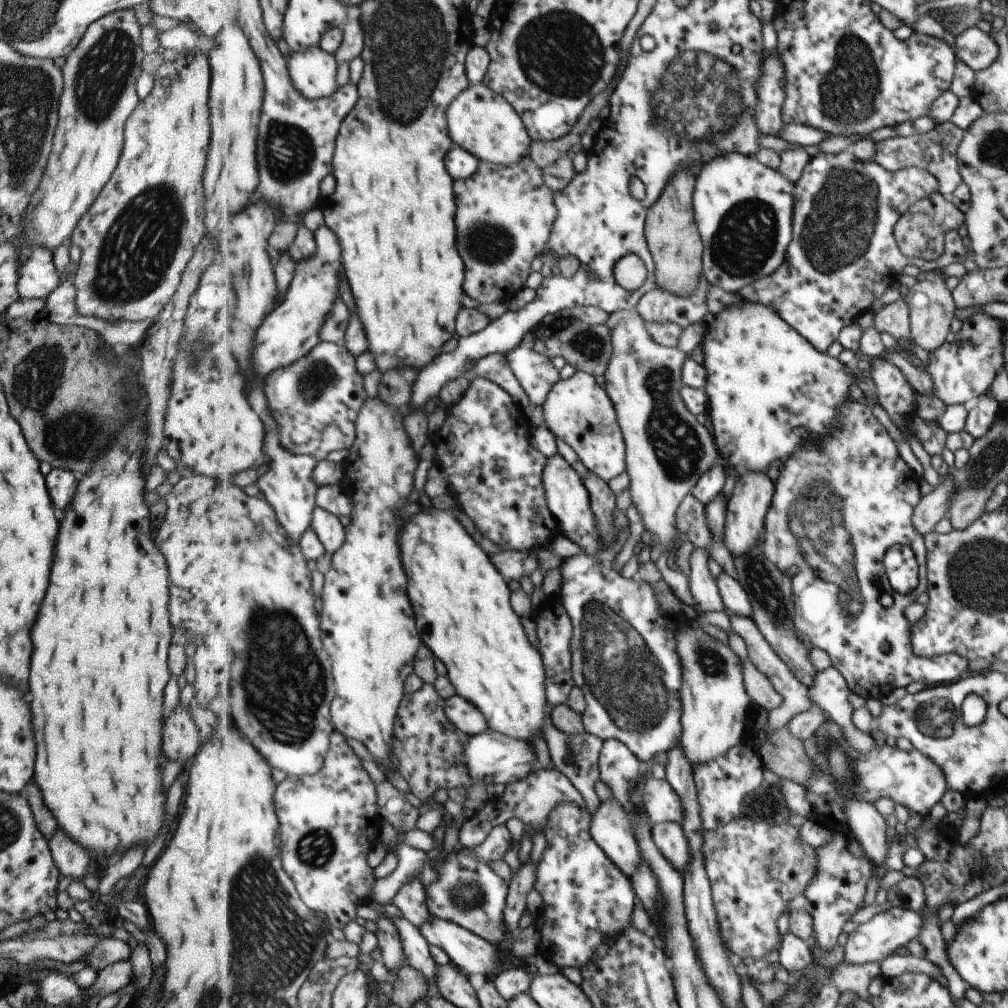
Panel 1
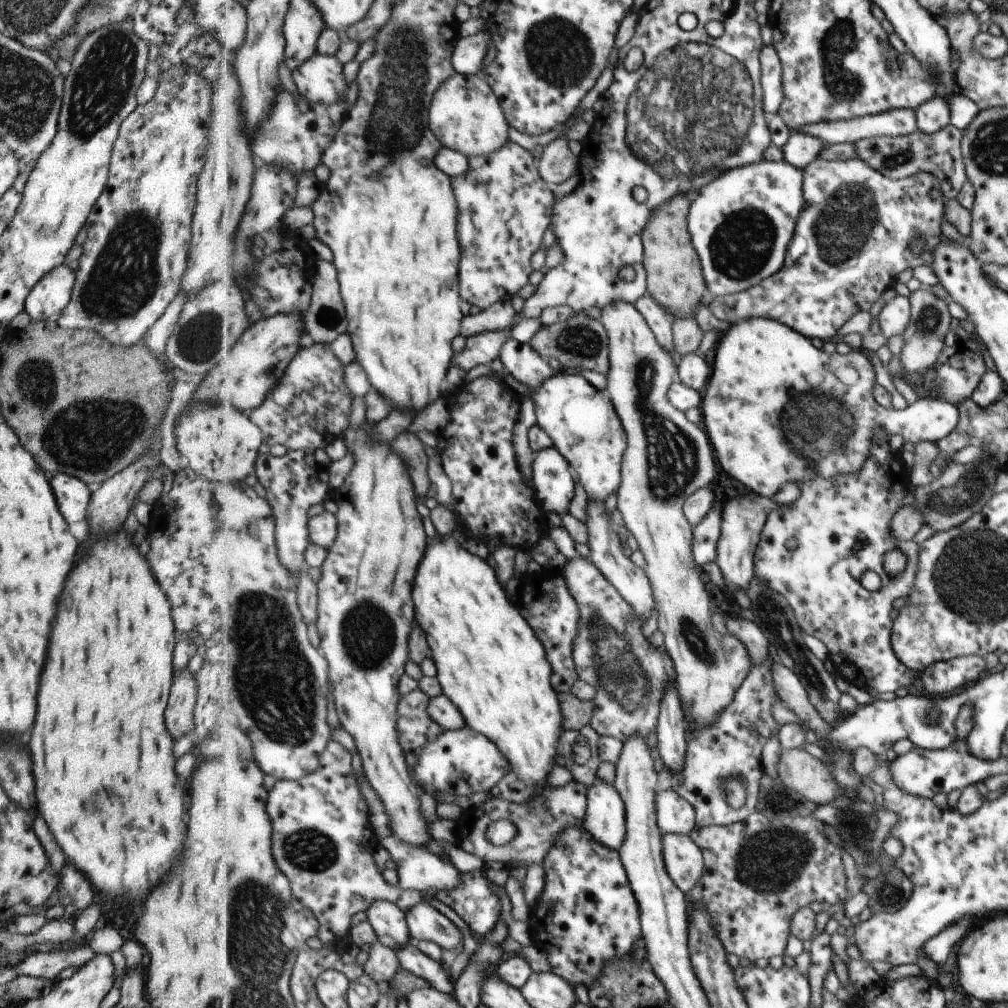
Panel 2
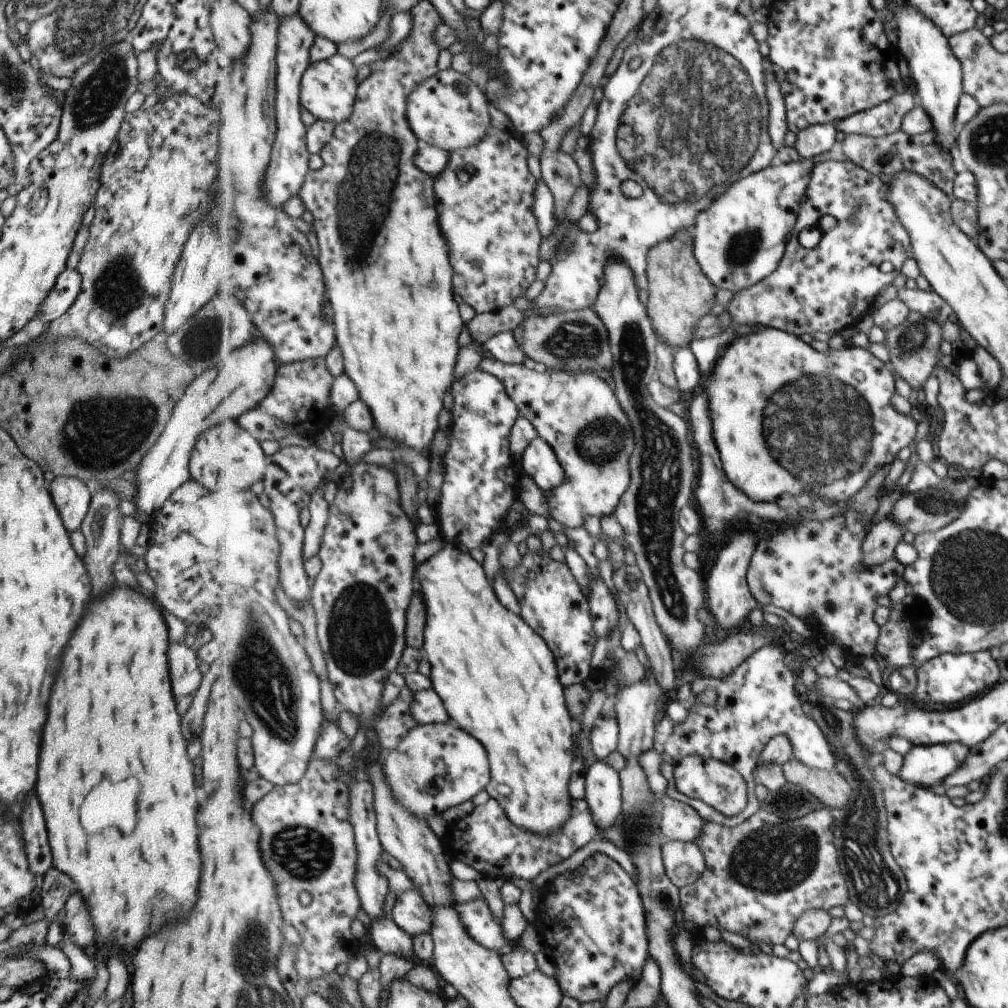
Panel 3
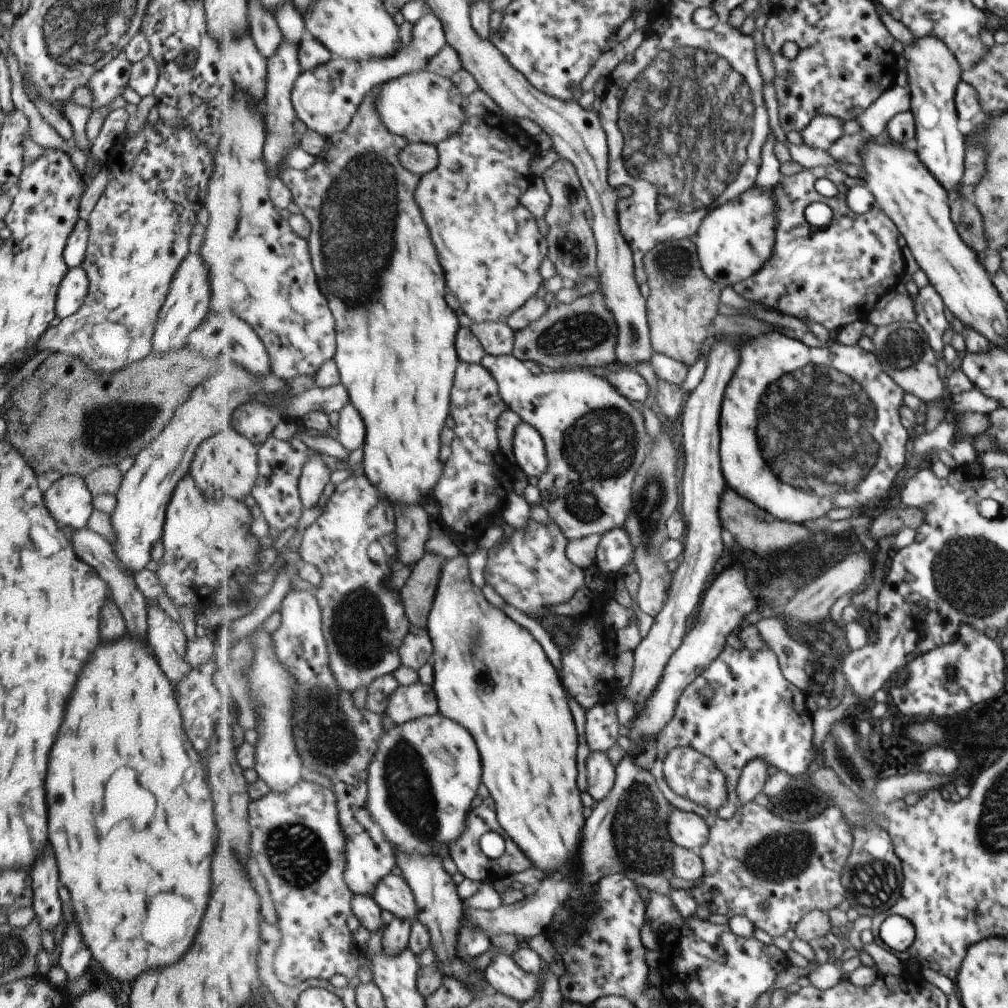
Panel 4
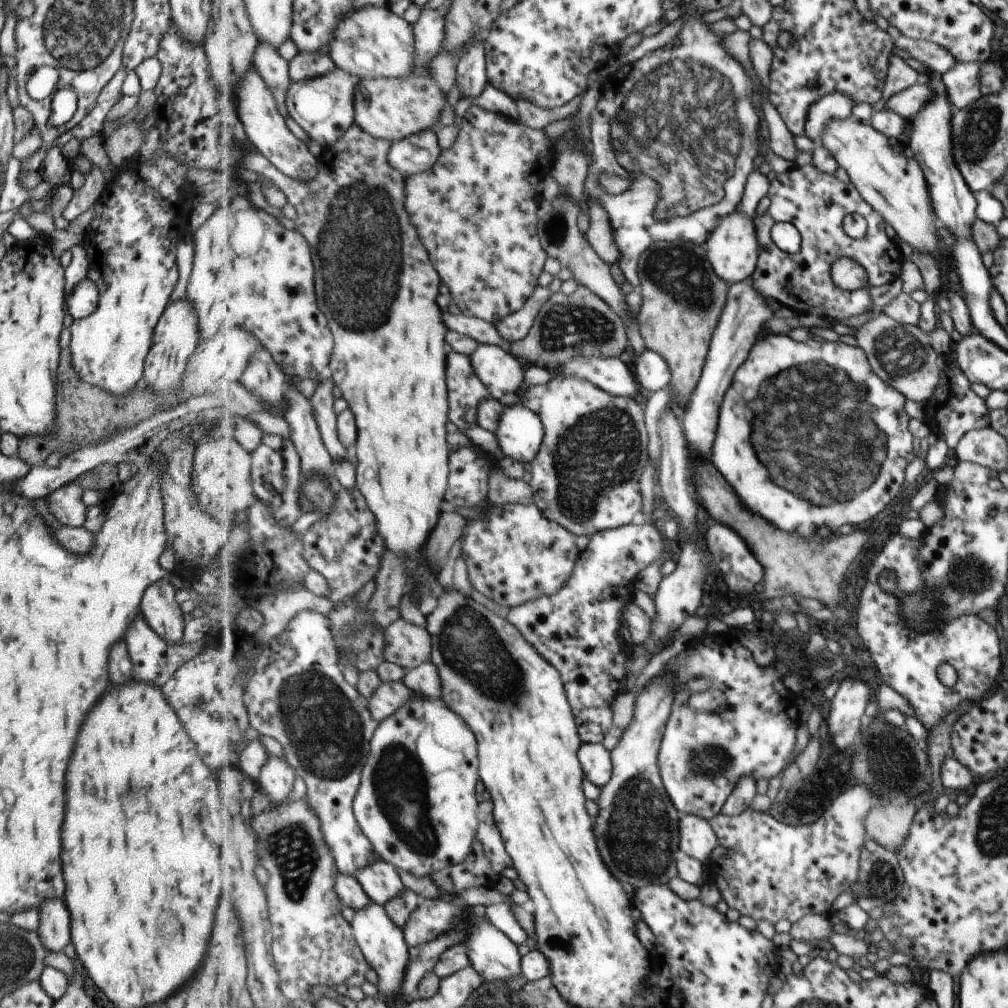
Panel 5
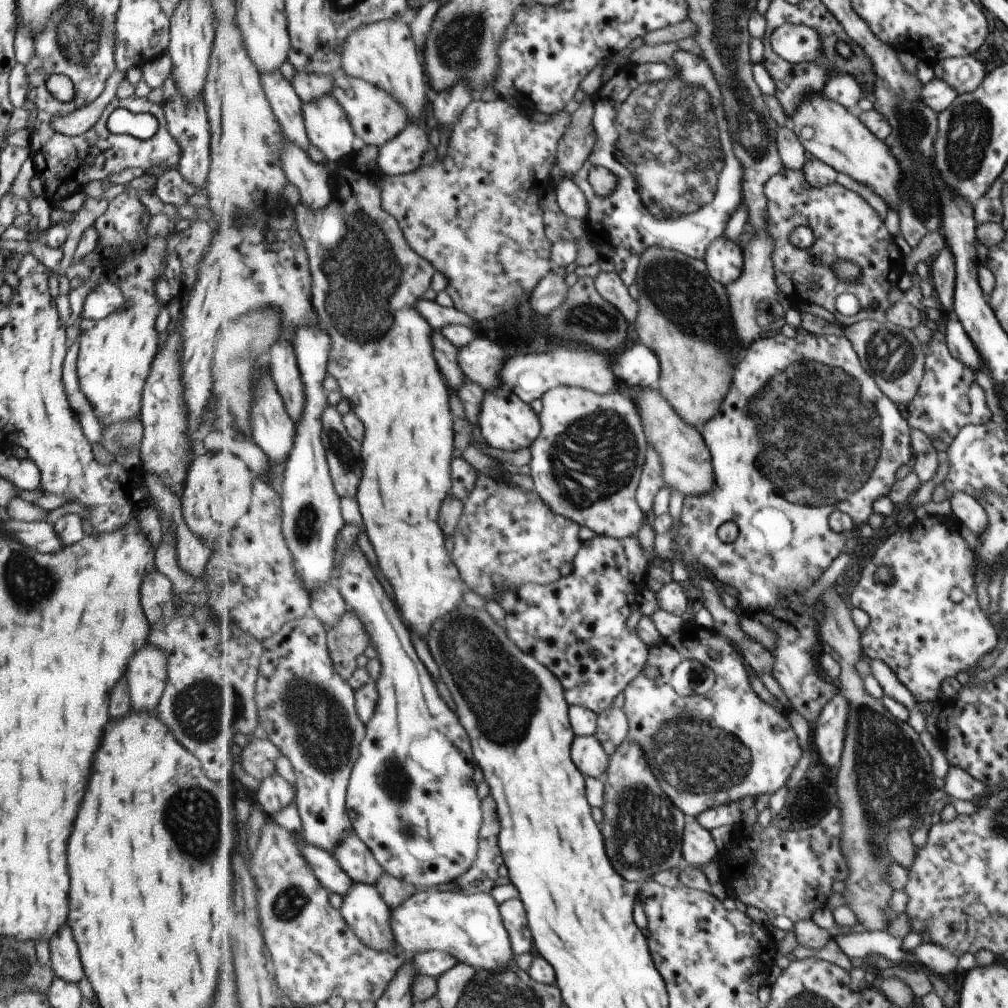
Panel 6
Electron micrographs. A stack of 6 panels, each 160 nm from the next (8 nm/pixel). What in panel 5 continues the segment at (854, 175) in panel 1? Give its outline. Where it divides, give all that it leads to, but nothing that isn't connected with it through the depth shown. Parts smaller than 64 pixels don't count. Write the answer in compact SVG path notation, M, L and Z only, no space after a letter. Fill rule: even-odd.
M811 163L773 175L768 196L771 199L769 209L763 216L755 216L762 244L757 270L750 278L755 290L770 301L775 298L785 302L785 307L809 310L809 314L831 322L834 327L838 321L871 310L873 300L869 288L895 280L903 263L897 242L891 242L885 234L882 214L863 198L852 182L844 183L836 174L819 170ZM857 213L868 223L867 234L862 239L851 238L843 228L843 220L849 214ZM783 221L798 226L802 234L800 253L786 253L772 239L773 226ZM843 257L856 260L865 267L868 283L864 289L845 290L833 280L833 265Z

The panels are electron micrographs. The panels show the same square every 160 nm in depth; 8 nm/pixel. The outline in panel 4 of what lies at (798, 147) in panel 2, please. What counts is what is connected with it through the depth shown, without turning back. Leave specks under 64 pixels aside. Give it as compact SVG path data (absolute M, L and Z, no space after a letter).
M820 115L813 118L803 134L804 144L815 149L829 151L844 136L843 121L835 116Z

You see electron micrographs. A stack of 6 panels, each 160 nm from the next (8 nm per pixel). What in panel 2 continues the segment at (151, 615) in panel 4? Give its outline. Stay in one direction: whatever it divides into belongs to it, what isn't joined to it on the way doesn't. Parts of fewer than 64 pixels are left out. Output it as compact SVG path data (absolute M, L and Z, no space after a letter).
M193 667L173 674L165 708L165 728L175 738L192 735L192 716L196 701L196 686L192 677Z

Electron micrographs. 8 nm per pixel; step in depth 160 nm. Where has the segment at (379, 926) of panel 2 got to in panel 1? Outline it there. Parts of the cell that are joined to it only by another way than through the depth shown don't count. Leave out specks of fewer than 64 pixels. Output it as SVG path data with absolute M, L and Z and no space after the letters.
M392 918L400 930L404 951L407 955L408 964L420 970L430 984L429 997L443 997L438 985L440 974L438 973L438 962L431 952L431 943L423 936L420 928L417 928L407 918Z

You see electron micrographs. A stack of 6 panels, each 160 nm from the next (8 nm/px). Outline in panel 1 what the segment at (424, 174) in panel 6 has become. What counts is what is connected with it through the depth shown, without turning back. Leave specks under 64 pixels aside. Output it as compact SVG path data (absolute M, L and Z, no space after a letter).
M530 157L516 165L503 166L489 161L481 161L475 177L455 182L457 186L457 230L461 230L461 254L465 254L467 280L464 292L470 298L480 302L513 302L513 296L525 288L527 278L531 276L533 260L544 254L552 228L558 217L555 192L544 179L544 169L539 168Z

